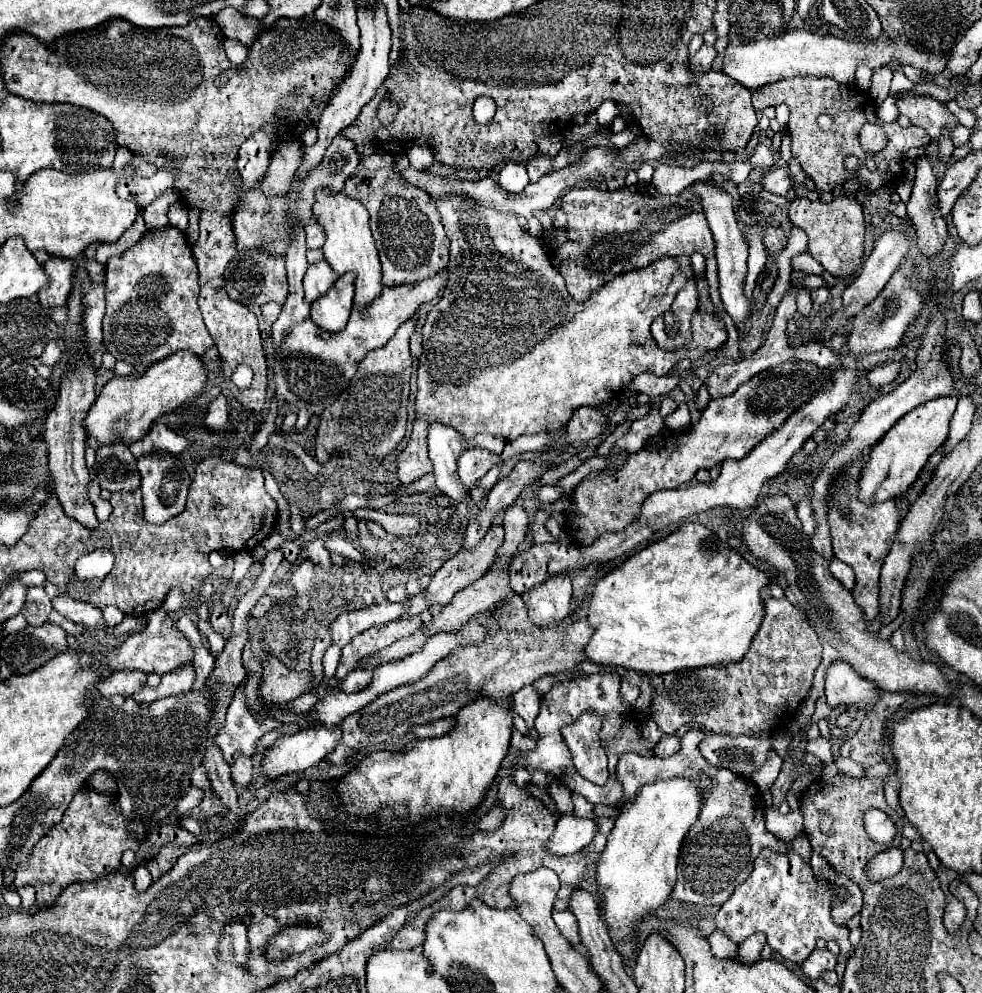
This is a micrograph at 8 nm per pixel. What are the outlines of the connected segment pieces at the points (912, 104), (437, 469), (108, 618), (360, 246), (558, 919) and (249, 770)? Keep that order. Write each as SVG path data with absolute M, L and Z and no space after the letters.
M904 93L898 101L896 107L900 111L900 115L910 117L912 125L922 127L928 131L928 135L936 141L942 133L952 133L960 121L956 115L952 115L944 103L934 101L928 95L912 95L912 93Z
M434 423L430 425L428 429L428 457L430 461L434 463L434 475L436 475L436 487L448 495L450 499L458 501L458 503L468 503L468 519L474 519L478 517L478 505L468 497L468 487L460 481L458 473L456 473L456 459L462 451L466 449L472 449L472 447L486 447L486 449L492 449L494 455L500 455L502 449L504 449L506 441L502 441L500 437L490 437L490 435L482 435L482 437L474 437L474 441L466 441L456 429L452 427L446 427L446 425L440 425L440 423Z
M104 607L102 615L104 615L104 621L106 621L108 627L116 627L124 619L124 613L118 611L116 607Z
M316 193L316 203L314 203L314 217L316 221L322 223L326 229L326 243L324 243L324 259L330 263L330 267L338 273L344 275L346 271L356 273L356 297L354 297L354 307L362 311L366 305L370 305L382 291L382 269L380 269L380 259L378 251L374 245L374 237L370 233L370 223L368 223L368 213L366 207L360 201L346 199L346 195L340 193Z
M554 911L552 917L554 917L554 923L556 923L556 927L560 929L562 937L564 937L570 945L578 947L578 945L580 945L580 933L578 933L578 923L576 923L574 913L570 913L570 911L562 911L562 913Z
M236 755L236 759L230 765L232 769L232 779L240 785L250 785L254 781L254 765L250 761L250 757L244 755Z

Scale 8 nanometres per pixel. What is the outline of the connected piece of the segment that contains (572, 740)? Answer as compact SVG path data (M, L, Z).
M584 711L576 723L562 729L564 741L572 753L574 767L592 783L604 785L608 781L606 753L600 745L600 715L596 711Z

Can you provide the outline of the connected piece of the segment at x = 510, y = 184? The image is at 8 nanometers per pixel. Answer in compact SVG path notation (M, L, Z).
M506 163L504 169L498 173L498 183L508 193L520 193L528 185L528 173L526 167L520 163Z

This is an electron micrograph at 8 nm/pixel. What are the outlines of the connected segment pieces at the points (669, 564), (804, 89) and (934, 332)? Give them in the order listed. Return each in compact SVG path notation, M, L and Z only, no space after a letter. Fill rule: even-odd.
M684 523L678 531L638 551L622 567L610 571L596 583L588 613L588 621L594 627L594 635L586 649L588 659L654 675L736 663L744 657L752 637L760 629L764 619L760 591L768 583L770 575L766 571L750 565L738 551L718 541L704 525Z
M790 77L776 83L764 85L758 93L752 93L752 105L756 111L762 111L768 105L786 103L790 107L788 135L792 139L792 157L802 165L804 173L816 183L818 189L832 191L832 187L842 185L850 179L850 171L844 169L844 159L856 155L860 161L866 159L866 153L860 147L860 129L862 121L876 121L872 97L856 85L838 85L830 77ZM818 113L828 113L834 119L830 131L820 131L816 125Z
M940 313L932 315L932 323L930 327L924 331L922 335L922 347L918 351L918 365L914 375L910 379L906 379L904 383L900 383L892 393L880 397L878 401L872 401L866 411L862 413L862 417L858 419L858 423L852 427L848 441L840 447L840 451L836 451L830 461L822 467L820 475L814 481L814 491L812 491L812 509L814 509L814 517L818 521L816 533L812 535L812 547L816 549L816 553L820 553L824 559L832 559L832 547L830 547L830 527L826 523L826 485L830 483L830 477L834 475L834 469L842 469L842 465L848 465L856 455L860 455L864 449L872 447L874 443L880 441L880 437L908 411L912 411L914 407L936 399L936 397L956 397L962 399L964 395L954 387L954 381L950 377L950 371L946 365L946 342L944 339L944 329L946 329L946 319Z

